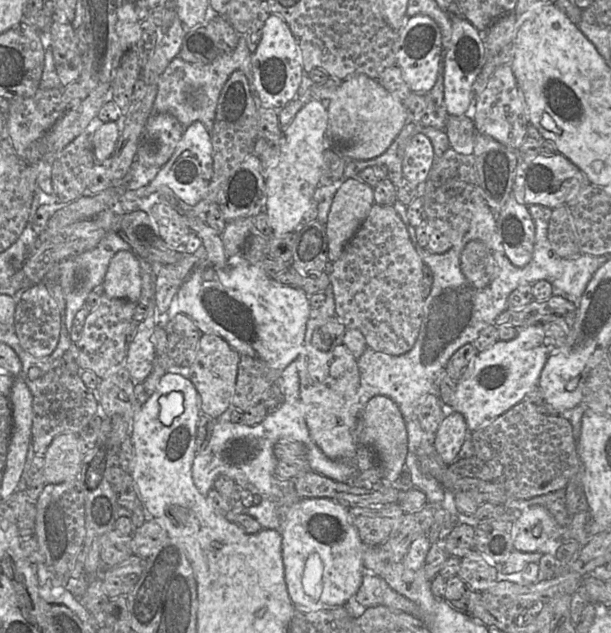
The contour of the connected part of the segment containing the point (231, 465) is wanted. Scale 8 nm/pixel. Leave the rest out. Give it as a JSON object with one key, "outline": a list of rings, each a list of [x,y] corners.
{"outline":[[[297,359],[279,372],[277,385],[283,392],[285,401],[277,411],[267,415],[260,423],[249,426],[230,421],[215,421],[207,447],[203,451],[197,451],[196,453],[192,466],[192,478],[196,488],[205,496],[214,488],[214,482],[219,475],[226,475],[242,487],[242,489],[248,489],[253,493],[260,493],[261,502],[258,505],[246,508],[241,501],[236,501],[232,504],[230,511],[226,515],[227,519],[231,521],[233,516],[246,513],[254,517],[263,529],[279,530],[280,519],[273,502],[271,502],[271,488],[278,460],[273,449],[280,439],[285,438],[303,443],[307,448],[306,460],[311,469],[329,479],[342,483],[353,481],[355,469],[353,467],[353,459],[335,460],[327,457],[310,437],[306,423],[301,423],[303,402],[300,397]]]}

